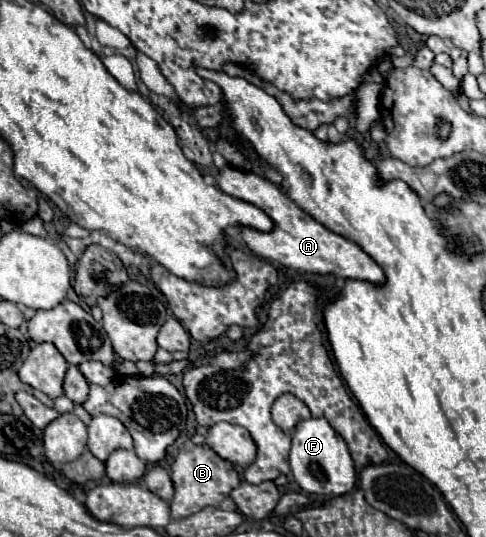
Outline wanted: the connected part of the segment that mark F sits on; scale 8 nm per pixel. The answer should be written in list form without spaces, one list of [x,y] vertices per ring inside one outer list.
[[[309,418],[297,424],[289,452],[289,464],[295,482],[309,494],[343,496],[355,486],[355,468],[345,440],[329,426],[325,418]]]

